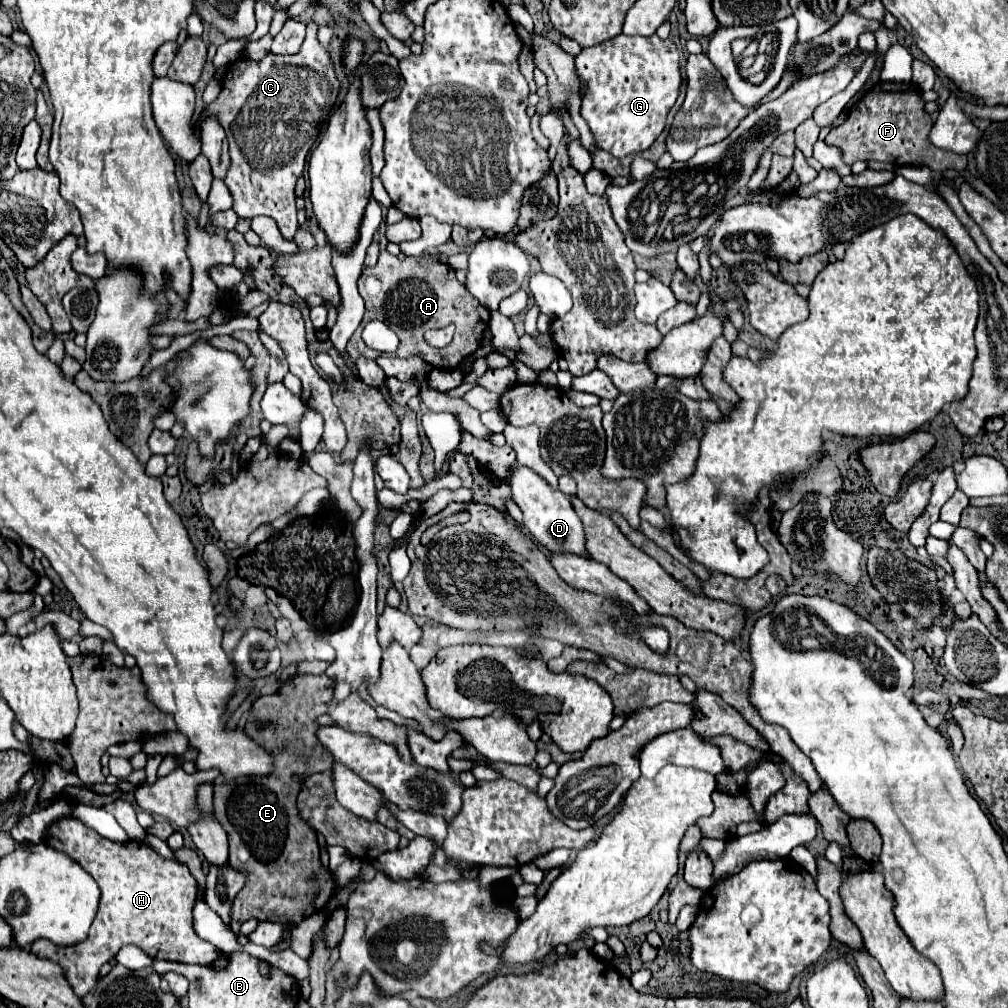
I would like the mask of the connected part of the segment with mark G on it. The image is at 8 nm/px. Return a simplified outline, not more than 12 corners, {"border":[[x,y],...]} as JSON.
{"border":[[618,35],[582,49],[582,117],[618,159],[662,133],[676,45]]}

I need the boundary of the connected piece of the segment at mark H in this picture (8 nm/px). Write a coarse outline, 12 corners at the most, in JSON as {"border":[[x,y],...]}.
{"border":[[74,817],[50,847],[94,877],[86,941],[38,939],[78,997],[124,945],[208,965],[192,927],[196,879],[144,843],[108,841]]}

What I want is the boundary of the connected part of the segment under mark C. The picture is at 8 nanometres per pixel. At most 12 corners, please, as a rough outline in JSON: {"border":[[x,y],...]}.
{"border":[[318,25],[236,61],[206,115],[236,215],[298,229],[296,181],[340,89]]}

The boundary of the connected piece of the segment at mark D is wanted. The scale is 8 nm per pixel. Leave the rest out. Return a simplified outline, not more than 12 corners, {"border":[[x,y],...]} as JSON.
{"border":[[512,469],[524,529],[550,553],[588,557],[568,495]]}

